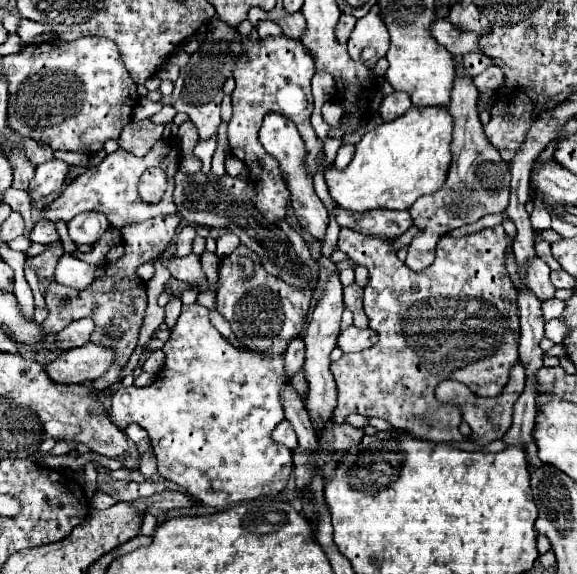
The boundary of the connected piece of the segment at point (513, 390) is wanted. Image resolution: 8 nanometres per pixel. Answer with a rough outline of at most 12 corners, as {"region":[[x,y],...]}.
{"region":[[524,365],[494,399],[480,399],[456,381],[442,381],[436,397],[456,403],[486,447],[512,425],[512,407],[524,391]]}

